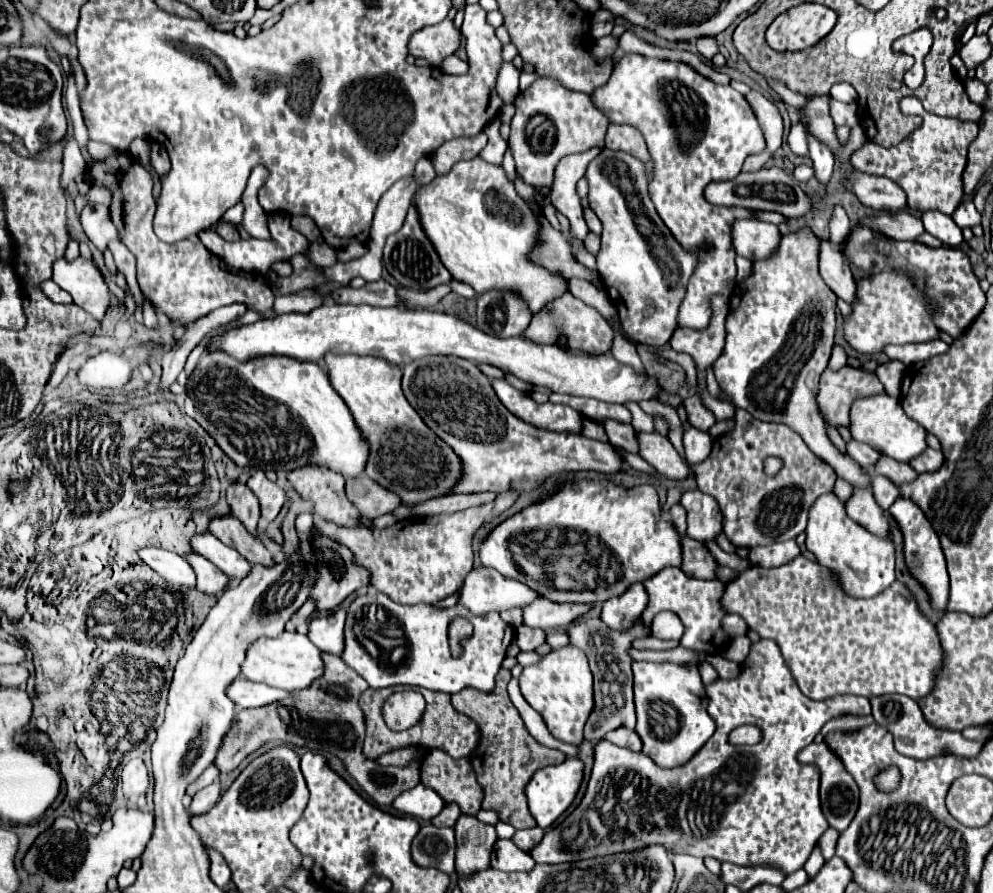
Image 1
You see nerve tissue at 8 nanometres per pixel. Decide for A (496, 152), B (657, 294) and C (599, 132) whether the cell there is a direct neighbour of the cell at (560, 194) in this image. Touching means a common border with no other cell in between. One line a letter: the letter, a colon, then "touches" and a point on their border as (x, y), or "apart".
A: apart
B: touches (590, 162)
C: touches (566, 156)

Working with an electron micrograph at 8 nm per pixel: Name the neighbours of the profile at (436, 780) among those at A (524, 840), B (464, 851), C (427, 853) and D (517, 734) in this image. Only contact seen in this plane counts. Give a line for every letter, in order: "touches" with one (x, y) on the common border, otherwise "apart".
A: apart
B: touches (468, 814)
C: apart
D: touches (477, 781)

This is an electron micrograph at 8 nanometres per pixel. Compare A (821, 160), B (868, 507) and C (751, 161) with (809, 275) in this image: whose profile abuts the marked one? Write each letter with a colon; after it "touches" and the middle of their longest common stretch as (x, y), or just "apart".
A: apart
B: touches (862, 487)
C: apart

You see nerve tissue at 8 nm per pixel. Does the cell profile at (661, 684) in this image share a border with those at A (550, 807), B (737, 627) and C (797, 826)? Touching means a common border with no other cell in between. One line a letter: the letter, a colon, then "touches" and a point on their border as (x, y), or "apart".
A: apart
B: apart
C: touches (698, 750)

